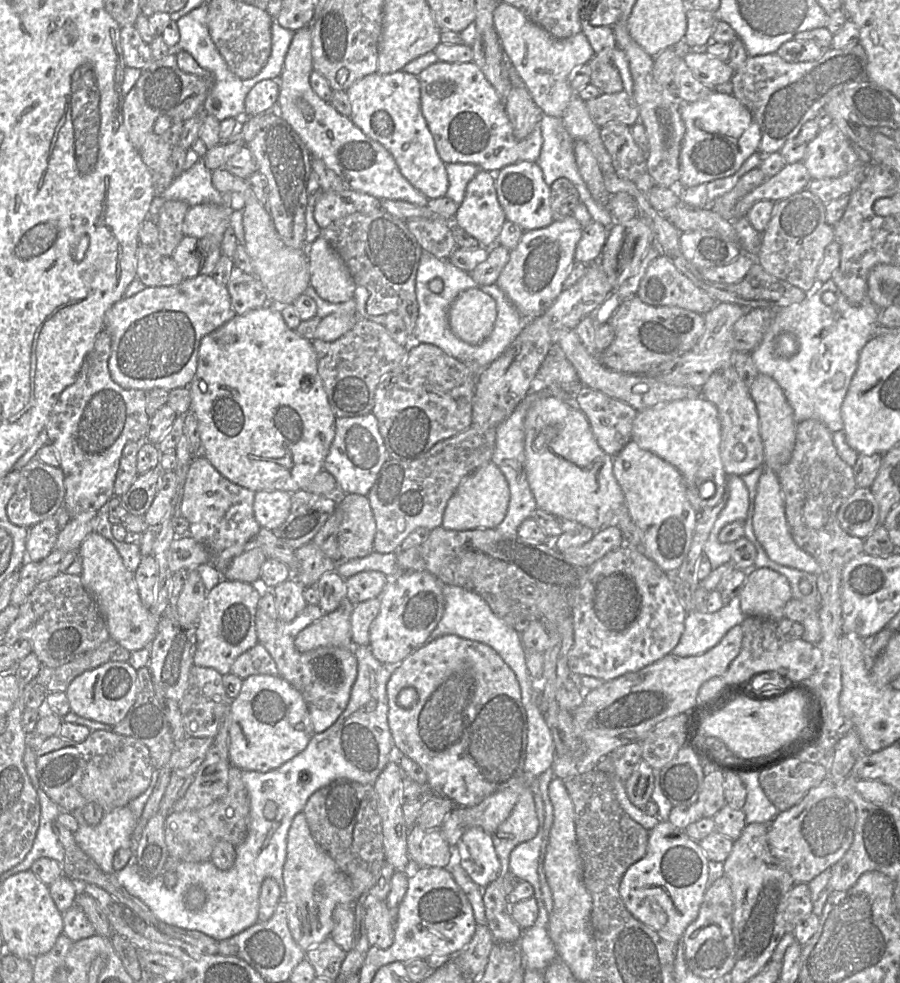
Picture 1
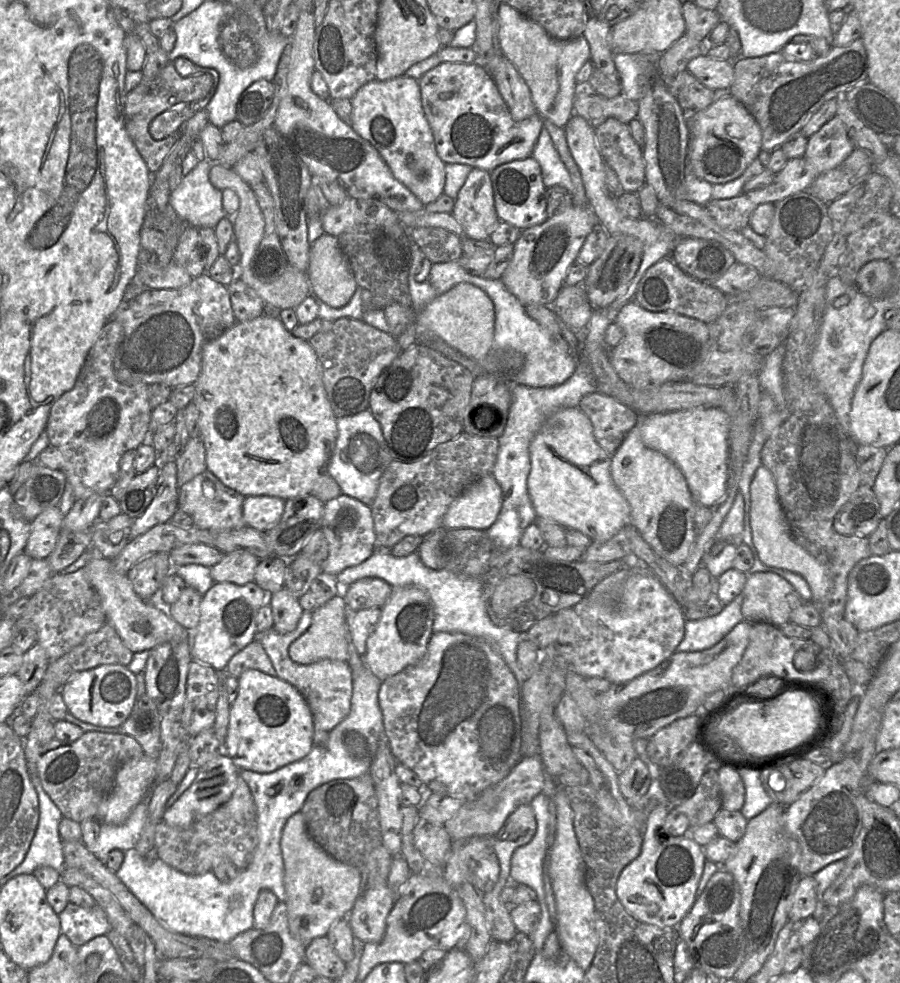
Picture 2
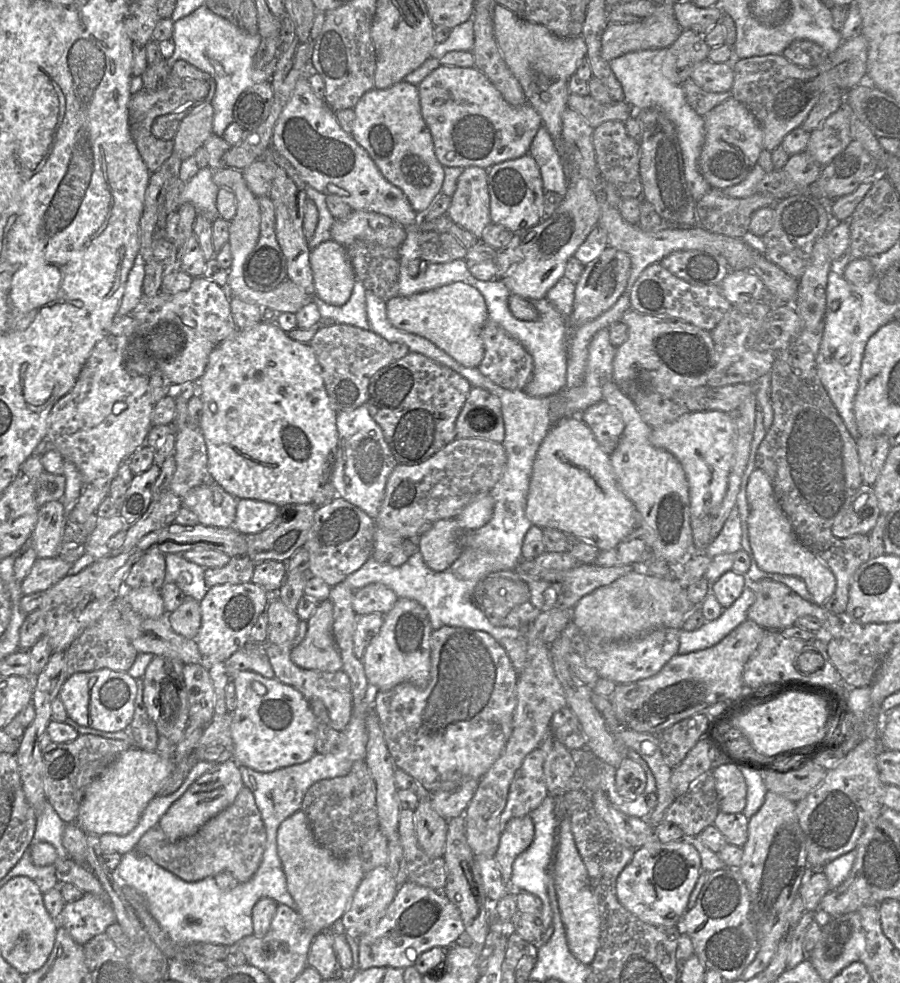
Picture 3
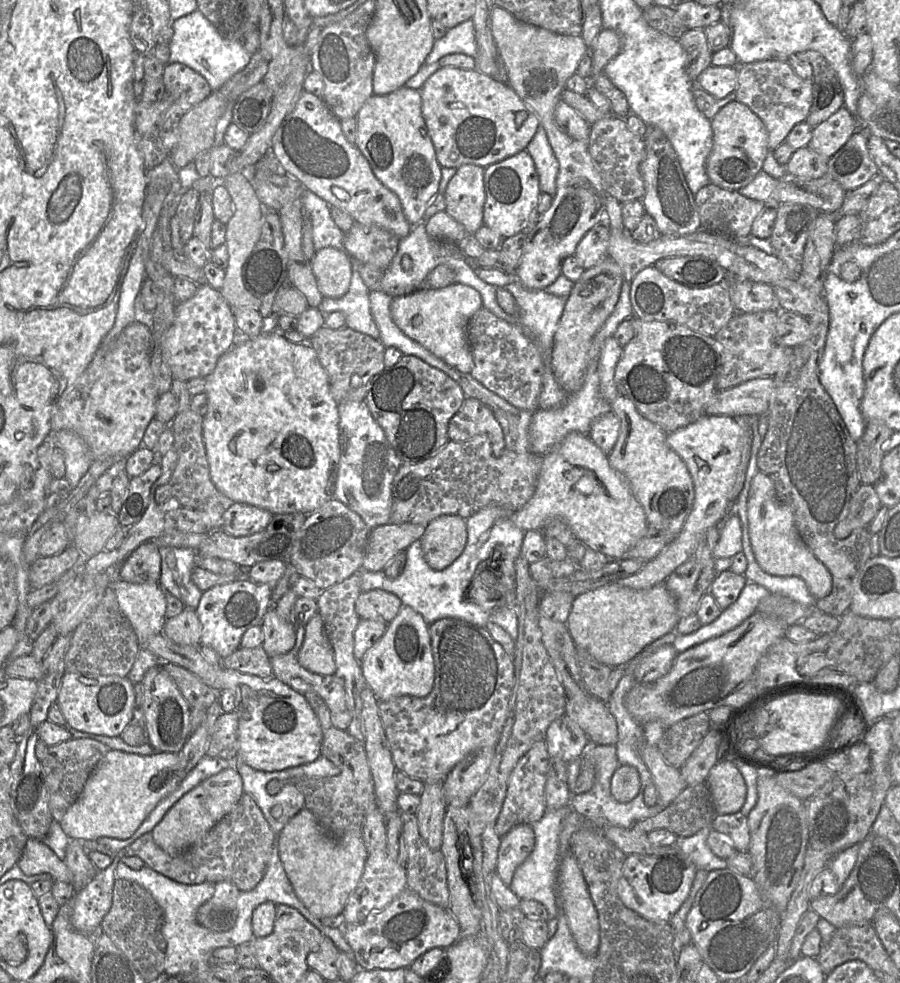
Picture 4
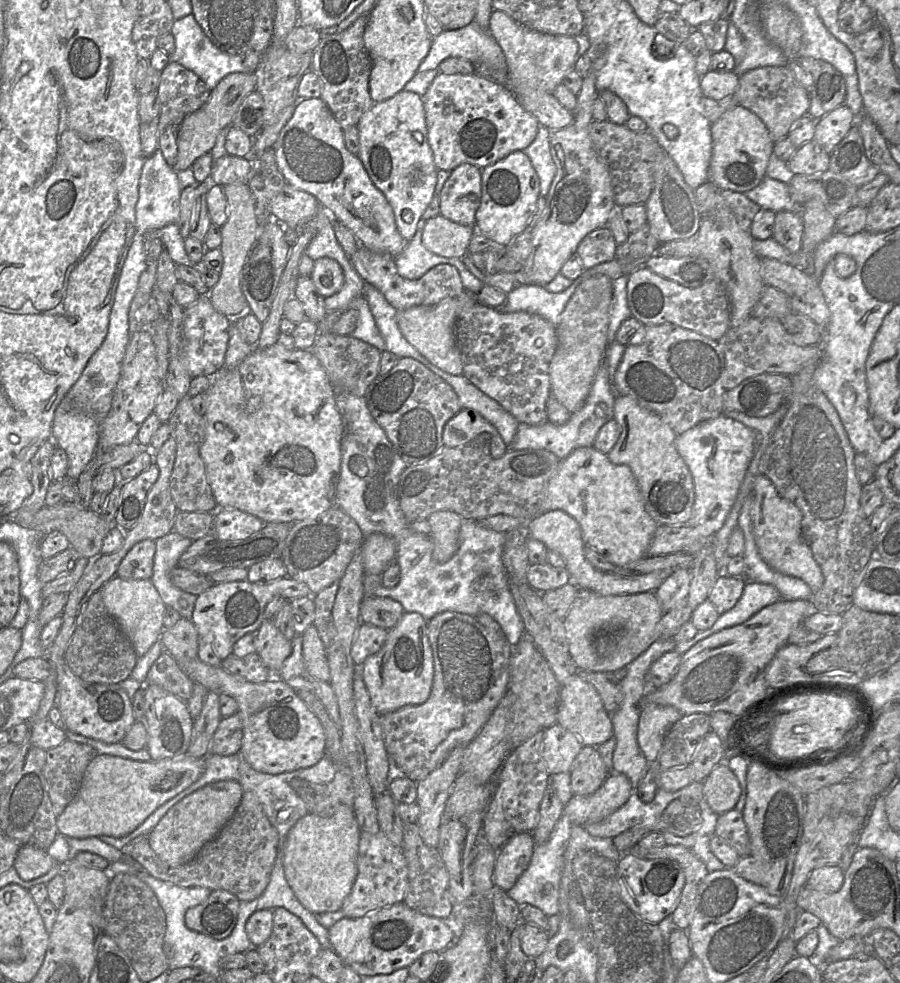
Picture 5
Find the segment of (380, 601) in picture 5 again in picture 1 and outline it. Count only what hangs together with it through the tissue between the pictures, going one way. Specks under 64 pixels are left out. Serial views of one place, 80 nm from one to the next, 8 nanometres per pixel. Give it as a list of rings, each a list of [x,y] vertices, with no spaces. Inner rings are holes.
[[[377,571],[359,572],[346,580],[346,601],[355,606],[361,602],[378,598],[388,579]]]

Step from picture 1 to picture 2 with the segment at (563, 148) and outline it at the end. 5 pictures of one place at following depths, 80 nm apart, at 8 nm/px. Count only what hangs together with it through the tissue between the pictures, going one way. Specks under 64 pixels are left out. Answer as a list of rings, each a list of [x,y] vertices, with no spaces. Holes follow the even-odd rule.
[[[545,127],[541,129],[532,157],[537,160],[541,167],[543,183],[547,189],[561,186],[572,193],[570,174]]]

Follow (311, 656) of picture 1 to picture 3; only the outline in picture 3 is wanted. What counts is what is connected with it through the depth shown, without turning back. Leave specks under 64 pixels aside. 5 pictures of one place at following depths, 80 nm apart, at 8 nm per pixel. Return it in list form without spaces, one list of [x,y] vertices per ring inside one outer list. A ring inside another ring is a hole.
[[[300,621],[297,636],[293,641],[283,645],[276,645],[268,642],[265,643],[266,653],[274,671],[274,678],[281,683],[296,689],[308,701],[312,699],[322,701],[327,709],[331,726],[337,731],[342,731],[349,723],[352,711],[352,693],[349,677],[342,670],[333,673],[305,670],[297,667],[291,661],[291,651],[302,642],[306,632],[307,621]]]

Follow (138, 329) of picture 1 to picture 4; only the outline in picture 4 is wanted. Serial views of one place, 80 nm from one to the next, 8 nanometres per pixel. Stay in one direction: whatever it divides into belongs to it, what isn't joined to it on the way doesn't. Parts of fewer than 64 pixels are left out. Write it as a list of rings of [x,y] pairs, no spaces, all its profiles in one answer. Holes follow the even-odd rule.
[[[204,283],[198,286],[192,298],[176,305],[173,323],[161,336],[161,351],[173,379],[188,382],[194,378],[209,376],[220,357],[239,339],[234,310],[223,298],[220,289]]]

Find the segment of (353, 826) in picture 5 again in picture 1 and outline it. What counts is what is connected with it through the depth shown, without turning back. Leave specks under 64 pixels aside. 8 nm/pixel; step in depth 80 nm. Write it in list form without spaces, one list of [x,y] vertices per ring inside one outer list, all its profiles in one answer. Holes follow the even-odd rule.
[[[302,812],[293,818],[288,831],[283,881],[288,927],[294,941],[305,952],[330,937],[333,929],[332,913],[335,907],[353,905],[357,900],[349,878],[316,843]]]

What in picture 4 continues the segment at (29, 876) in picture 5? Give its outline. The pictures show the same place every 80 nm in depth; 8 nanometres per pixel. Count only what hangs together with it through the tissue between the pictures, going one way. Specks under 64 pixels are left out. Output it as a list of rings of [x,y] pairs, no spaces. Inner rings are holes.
[[[28,838],[17,864],[27,876],[47,873],[52,876],[53,881],[73,885],[73,874],[65,862],[42,839]]]

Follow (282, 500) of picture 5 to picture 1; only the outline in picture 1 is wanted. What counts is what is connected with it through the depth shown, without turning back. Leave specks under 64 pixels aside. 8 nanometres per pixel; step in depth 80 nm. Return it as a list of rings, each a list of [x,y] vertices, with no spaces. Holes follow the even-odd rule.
[[[267,304],[242,315],[236,314],[224,325],[204,336],[200,342],[197,371],[189,388],[191,410],[195,413],[199,424],[202,442],[200,454],[203,454],[229,481],[254,492],[281,490],[294,493],[306,489],[313,477],[323,470],[325,458],[335,436],[336,416],[330,407],[322,379],[318,373],[317,355],[312,346],[312,340],[300,336],[287,326],[280,307]]]

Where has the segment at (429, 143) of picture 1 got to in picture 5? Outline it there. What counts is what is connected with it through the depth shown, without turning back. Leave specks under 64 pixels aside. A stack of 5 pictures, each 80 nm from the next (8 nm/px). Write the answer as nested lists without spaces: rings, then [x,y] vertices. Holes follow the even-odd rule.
[[[403,89],[385,101],[373,103],[357,126],[358,157],[374,185],[391,205],[401,236],[410,241],[434,196],[438,174],[428,141],[423,97]]]

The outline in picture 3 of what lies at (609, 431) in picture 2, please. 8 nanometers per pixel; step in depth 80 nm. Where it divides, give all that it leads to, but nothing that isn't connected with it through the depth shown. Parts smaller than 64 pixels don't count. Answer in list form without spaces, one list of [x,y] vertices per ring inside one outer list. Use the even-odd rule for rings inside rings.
[[[601,400],[581,414],[582,421],[591,429],[601,448],[609,456],[615,451],[624,431],[619,410]]]

